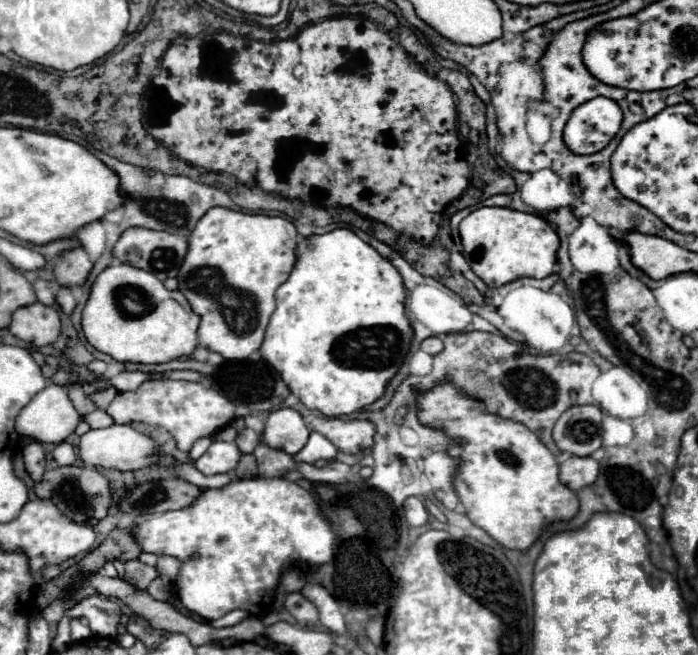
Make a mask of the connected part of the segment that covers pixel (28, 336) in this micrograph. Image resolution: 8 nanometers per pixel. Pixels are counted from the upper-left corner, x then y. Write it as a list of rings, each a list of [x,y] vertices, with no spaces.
[[[32,303],[12,315],[10,333],[34,347],[52,345],[60,333],[60,317],[54,307]]]

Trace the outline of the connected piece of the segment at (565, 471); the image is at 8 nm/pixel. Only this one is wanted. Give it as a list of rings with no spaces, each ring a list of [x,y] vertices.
[[[570,457],[564,463],[560,463],[560,481],[570,487],[572,491],[582,489],[596,481],[600,471],[600,465],[592,457]]]

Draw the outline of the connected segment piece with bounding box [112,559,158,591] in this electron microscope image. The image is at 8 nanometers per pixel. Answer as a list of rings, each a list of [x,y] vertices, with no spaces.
[[[138,559],[126,562],[114,560],[112,563],[116,567],[120,577],[124,579],[124,581],[128,581],[132,587],[140,589],[140,591],[148,589],[150,581],[158,575],[158,571],[156,571],[154,567],[148,567],[148,565],[140,563]]]

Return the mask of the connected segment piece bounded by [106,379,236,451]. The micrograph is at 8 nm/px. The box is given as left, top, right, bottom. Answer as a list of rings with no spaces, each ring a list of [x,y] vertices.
[[[170,379],[144,381],[134,393],[118,393],[106,411],[118,425],[140,421],[150,427],[164,427],[174,437],[180,451],[190,451],[192,443],[200,437],[214,437],[236,417],[234,405],[224,395],[214,391],[208,383]]]

